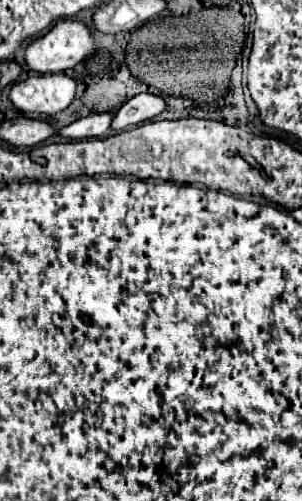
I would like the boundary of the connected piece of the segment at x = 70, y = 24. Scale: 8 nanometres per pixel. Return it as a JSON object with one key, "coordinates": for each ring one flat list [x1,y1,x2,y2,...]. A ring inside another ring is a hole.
{"coordinates":[[65,19,55,23,43,37,27,45,25,63,31,71,37,71,37,73,59,73,59,71,75,67,77,63,83,63,93,53,93,49,95,49,95,43,93,43,89,27,81,21]]}

